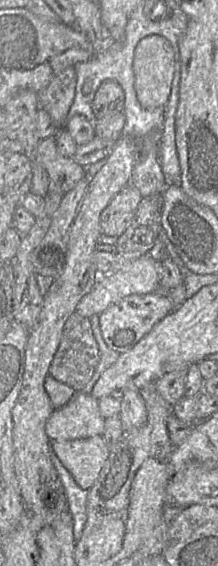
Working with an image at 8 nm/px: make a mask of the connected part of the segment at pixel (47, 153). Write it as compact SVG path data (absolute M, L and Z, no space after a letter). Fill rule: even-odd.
M38 135L38 139L38 152L50 177L48 191L67 194L86 177L86 168L78 164L75 158L62 156L54 136L41 138Z

